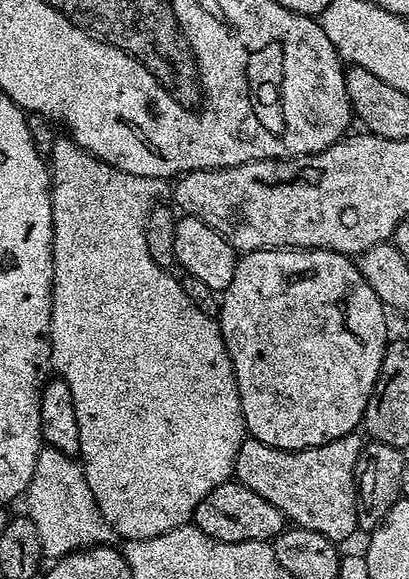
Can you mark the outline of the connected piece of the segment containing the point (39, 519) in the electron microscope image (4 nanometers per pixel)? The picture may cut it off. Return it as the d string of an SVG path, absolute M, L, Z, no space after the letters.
M45 447L39 452L34 477L23 497L25 513L37 528L46 558L60 559L74 551L108 544L113 532L97 507L82 466L72 457Z

